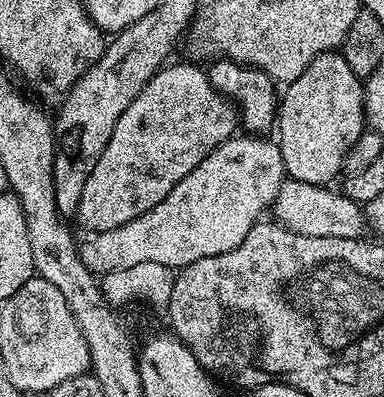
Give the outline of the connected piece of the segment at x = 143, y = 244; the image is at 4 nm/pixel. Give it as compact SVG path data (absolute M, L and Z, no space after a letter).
M233 135L224 141L182 183L162 199L150 211L146 211L138 219L130 223L122 223L122 227L114 227L110 231L92 233L89 241L79 246L80 258L85 267L97 275L122 272L126 268L135 267L140 263L160 263L173 271L179 271L186 265L192 265L198 259L210 255L222 255L226 251L234 251L246 235L261 220L264 212L271 210L276 204L278 195L286 180L284 160L280 154L279 144L275 140L267 141L264 135Z

